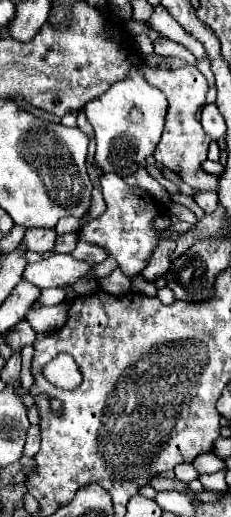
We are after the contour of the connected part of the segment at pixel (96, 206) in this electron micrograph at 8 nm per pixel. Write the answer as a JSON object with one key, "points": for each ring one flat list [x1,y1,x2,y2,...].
{"points":[[94,186,94,190,92,190,92,202,90,202,90,207,87,214,84,216,85,223,92,221,102,212,104,212,104,200,102,200,102,190,100,190,100,186]]}

